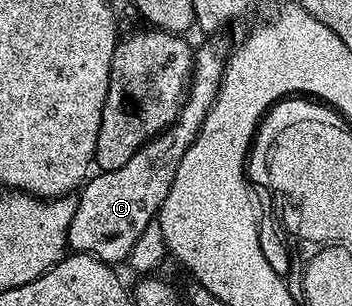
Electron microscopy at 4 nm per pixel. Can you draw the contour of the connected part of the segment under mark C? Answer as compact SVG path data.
M207 39L203 50L195 53L195 67L191 70L183 107L171 127L158 133L152 141L146 141L135 152L133 159L125 163L125 167L108 173L96 172L78 190L77 211L73 215L67 236L68 246L74 252L87 253L98 261L108 263L126 262L133 247L144 240L143 232L150 225L152 228L153 222L158 218L159 208L165 203L165 195L169 195L169 187L173 187L173 179L177 179L177 167L181 167L185 151L189 151L189 147L197 139L213 107L215 96L219 94L219 85L223 82L229 45L227 49L225 42L211 40L215 39Z

